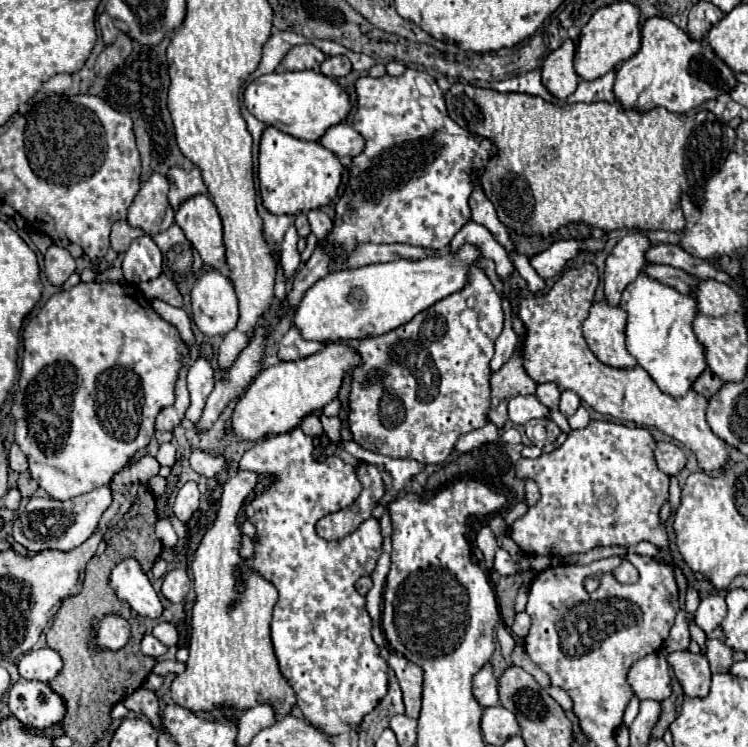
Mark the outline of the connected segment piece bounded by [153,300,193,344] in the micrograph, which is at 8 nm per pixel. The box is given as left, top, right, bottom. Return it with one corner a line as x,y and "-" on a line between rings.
153,300
153,310
165,320
165,322
169,322
169,324
173,324
177,330
179,330
179,334
181,334
181,338
187,342
187,344
193,344
193,332
191,332
191,320
187,318
187,314
185,314
185,310
181,310
181,308
175,308
175,306
169,306
169,304
165,304
165,302
161,302
161,300

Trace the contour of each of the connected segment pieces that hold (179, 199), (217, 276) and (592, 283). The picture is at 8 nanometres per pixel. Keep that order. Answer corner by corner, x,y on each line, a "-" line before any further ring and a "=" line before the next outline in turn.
173,166
167,172
167,180
169,180
169,204
173,210
177,210
185,200
189,200
197,194
207,194
207,186
201,178
199,168
185,172
183,168
=
219,270
203,272
191,292
191,306
193,322
205,336
225,336
237,326
237,294
=
583,264
579,268
565,270
551,290
533,294
529,298
519,298
519,316
527,328
523,344
527,374
539,384
555,382
559,390
573,390
587,406
601,414
665,432
689,448
705,472
723,468
729,460
729,452
727,444
713,434
705,420
707,398
695,390
689,390
687,396
675,400
663,394
641,366
619,370
599,362
593,356
581,328
585,316
589,314
589,304
593,304
597,282
597,268
593,264

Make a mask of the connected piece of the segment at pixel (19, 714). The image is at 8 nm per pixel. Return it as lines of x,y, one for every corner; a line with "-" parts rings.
19,680
9,690
9,710
27,728
49,728
63,720
65,702
47,682

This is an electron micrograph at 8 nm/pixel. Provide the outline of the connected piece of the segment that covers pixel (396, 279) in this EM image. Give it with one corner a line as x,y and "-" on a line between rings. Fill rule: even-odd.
465,244
457,252
457,256
447,252
439,258
423,258
417,262
399,258
395,262
385,262
385,264
335,270
325,278
317,280
305,292
301,304
295,310
293,324
305,340
317,340
317,342
381,336
401,324
407,324
415,314
427,310
437,300
453,292
459,292
465,286
469,266
475,264
477,256
479,256
477,248
-
351,288
359,288
363,292
357,310
353,308
351,302
347,302
347,294
351,292

